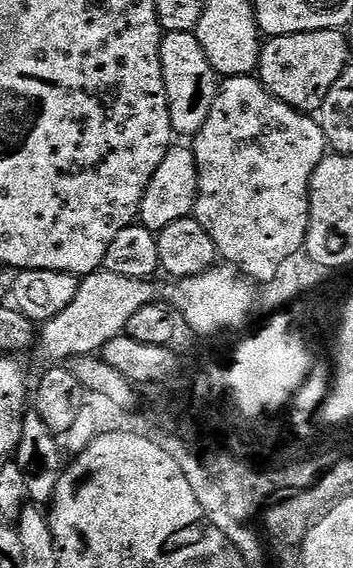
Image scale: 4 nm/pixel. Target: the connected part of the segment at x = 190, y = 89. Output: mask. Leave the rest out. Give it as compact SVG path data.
M166 33L160 47L160 63L175 134L182 139L193 138L200 127L204 127L212 111L212 103L216 103L219 75L212 63L208 63L208 55L204 55L204 47L200 47L194 33Z

